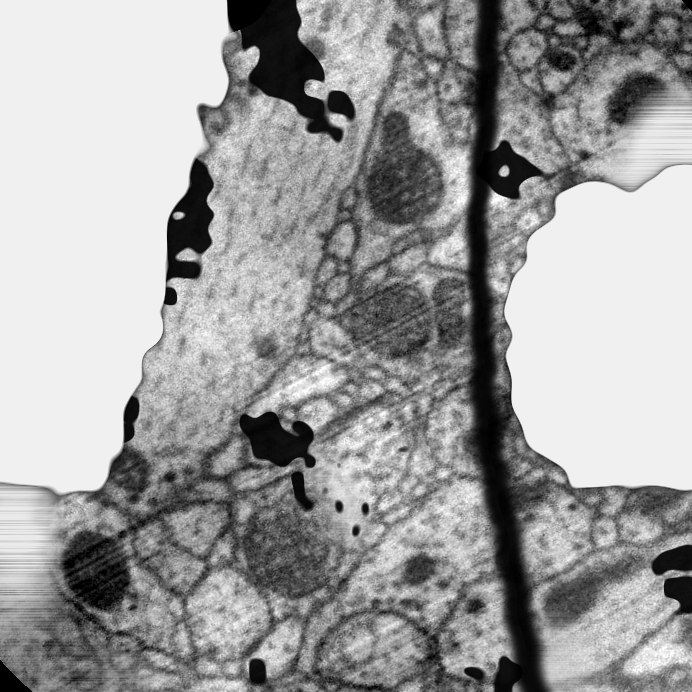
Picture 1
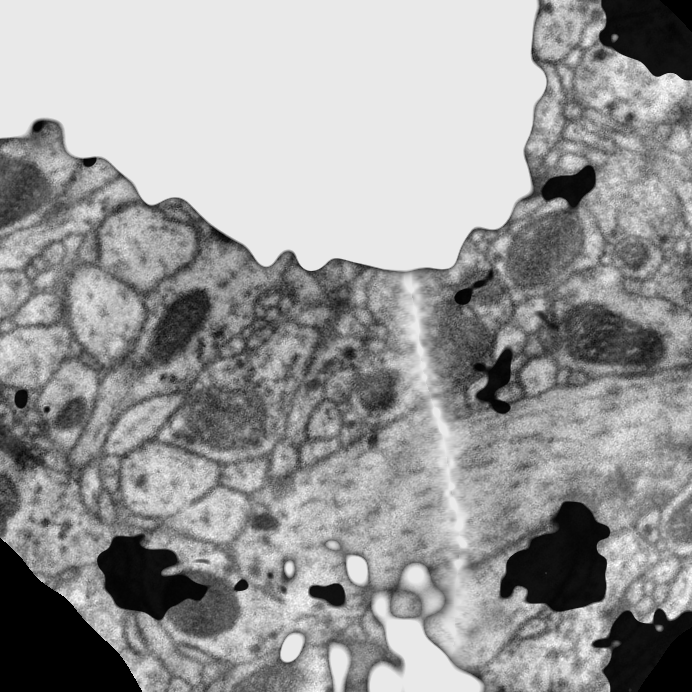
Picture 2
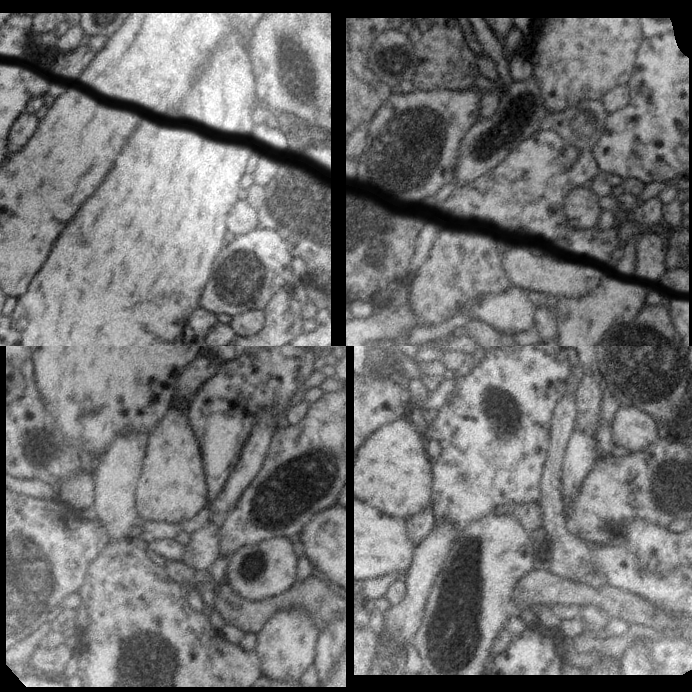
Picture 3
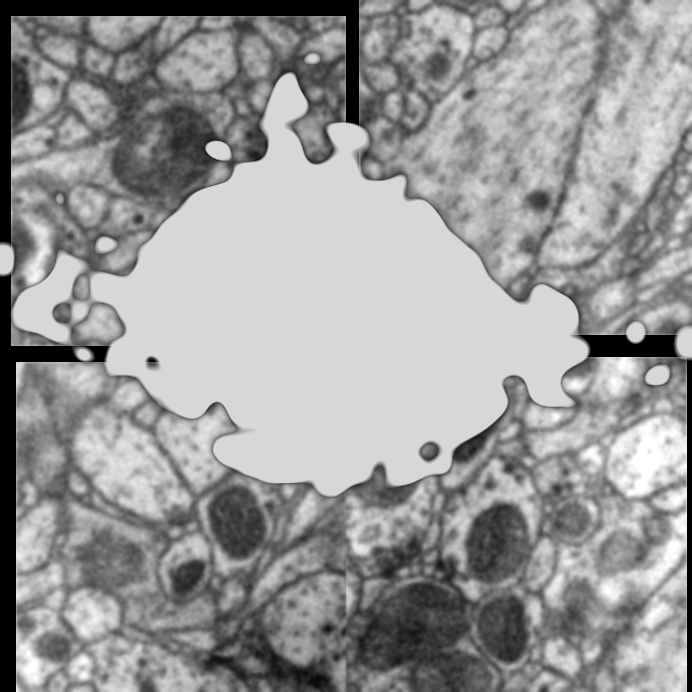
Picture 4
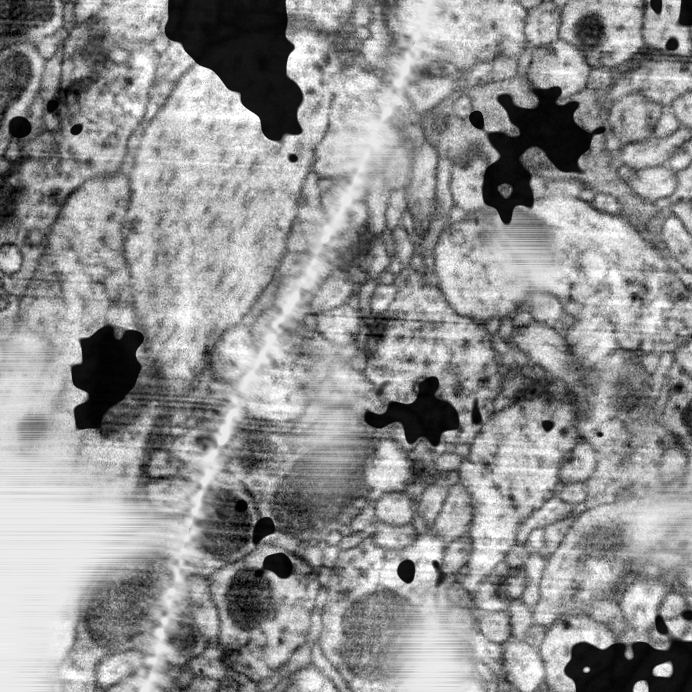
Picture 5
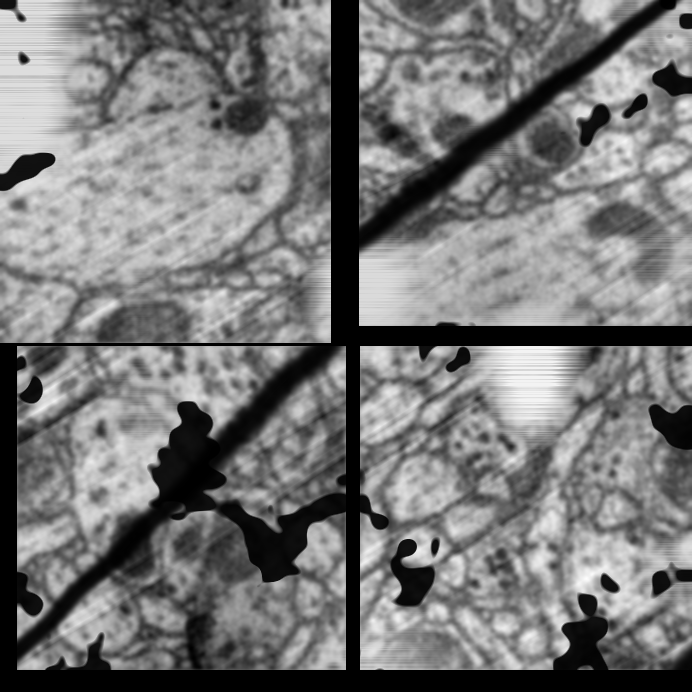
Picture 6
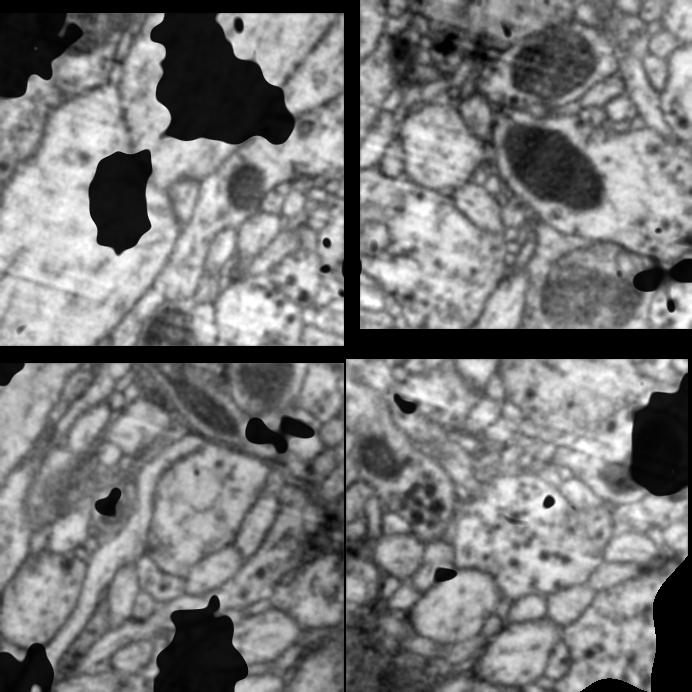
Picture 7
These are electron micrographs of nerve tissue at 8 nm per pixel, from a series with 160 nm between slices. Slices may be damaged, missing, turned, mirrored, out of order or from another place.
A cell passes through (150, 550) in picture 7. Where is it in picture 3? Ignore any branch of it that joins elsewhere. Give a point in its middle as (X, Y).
(410, 152)

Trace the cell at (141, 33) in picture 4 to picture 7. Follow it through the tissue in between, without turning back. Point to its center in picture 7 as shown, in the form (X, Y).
(517, 656)

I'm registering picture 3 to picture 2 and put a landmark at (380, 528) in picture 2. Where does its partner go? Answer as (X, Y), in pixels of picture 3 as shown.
(99, 278)

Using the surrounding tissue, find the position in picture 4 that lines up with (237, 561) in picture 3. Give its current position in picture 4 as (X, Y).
(202, 599)

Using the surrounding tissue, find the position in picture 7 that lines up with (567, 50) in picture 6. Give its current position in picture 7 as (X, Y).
(280, 394)

